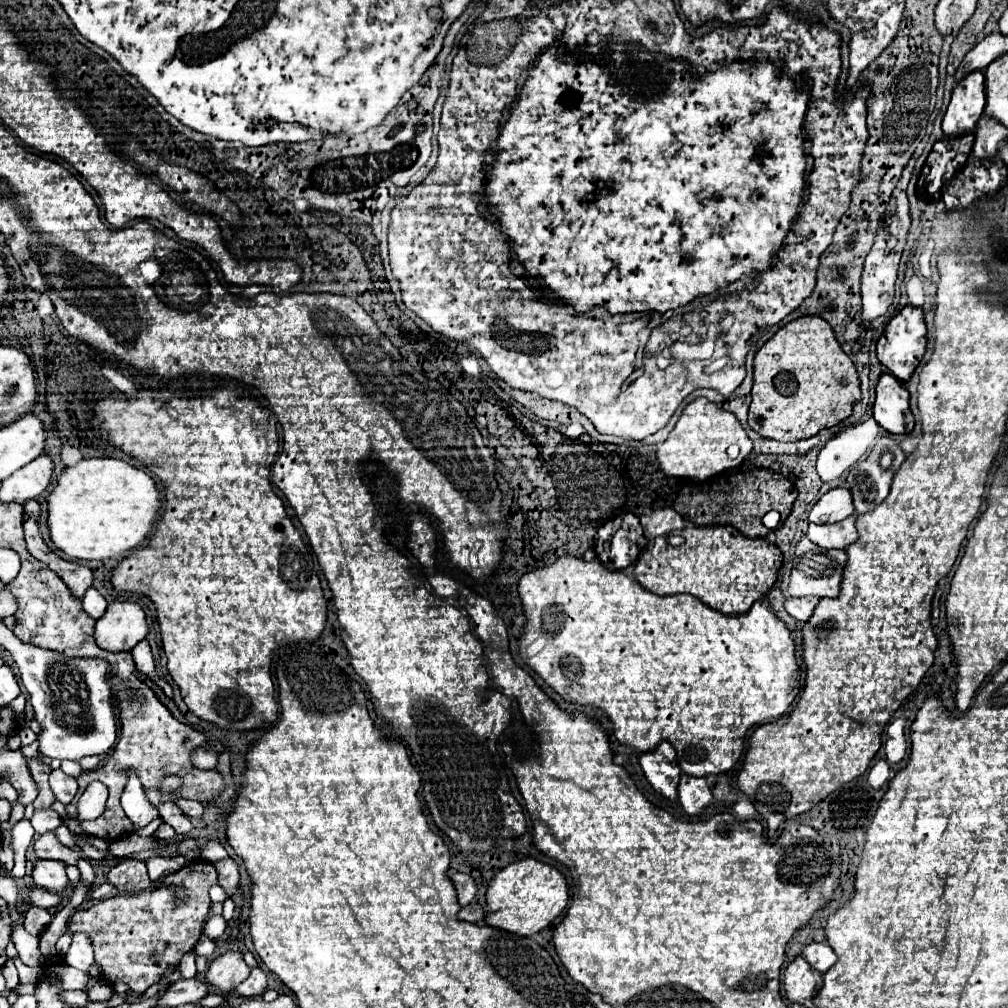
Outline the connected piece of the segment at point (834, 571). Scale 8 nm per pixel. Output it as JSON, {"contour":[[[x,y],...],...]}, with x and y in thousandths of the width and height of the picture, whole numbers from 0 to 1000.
{"contour":[[[796,533],[790,541],[788,555],[786,555],[786,570],[784,570],[784,590],[786,592],[800,592],[800,590],[812,590],[812,592],[831,592],[837,572],[841,551],[831,545],[815,545],[810,543],[802,533]]]}

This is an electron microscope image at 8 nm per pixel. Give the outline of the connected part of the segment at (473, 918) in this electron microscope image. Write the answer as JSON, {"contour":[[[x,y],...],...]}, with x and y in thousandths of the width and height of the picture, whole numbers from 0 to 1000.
{"contour":[[[466,896],[464,900],[458,900],[454,906],[454,910],[458,914],[464,914],[464,916],[480,916],[480,908],[482,908],[482,904],[470,896]]]}

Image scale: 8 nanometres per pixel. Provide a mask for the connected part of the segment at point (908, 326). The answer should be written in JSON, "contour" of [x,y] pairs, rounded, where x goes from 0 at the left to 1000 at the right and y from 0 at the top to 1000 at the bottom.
{"contour":[[[897,305],[881,322],[869,342],[871,356],[899,380],[919,348],[919,320],[915,307]]]}

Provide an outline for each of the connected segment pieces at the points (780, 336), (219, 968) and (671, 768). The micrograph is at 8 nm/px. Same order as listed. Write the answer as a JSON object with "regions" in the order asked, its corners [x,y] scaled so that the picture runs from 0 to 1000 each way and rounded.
{"regions":[[[[812,313],[784,318],[772,326],[748,354],[748,384],[742,420],[756,434],[770,438],[806,434],[843,414],[851,398],[851,368],[829,338],[825,324]]],[[[226,943],[208,955],[204,963],[204,975],[210,979],[210,983],[226,987],[234,983],[234,979],[246,967],[248,967],[248,959],[242,955],[240,945]]],[[[655,737],[649,745],[635,751],[635,761],[645,775],[645,779],[665,795],[671,795],[671,781],[675,777],[675,761],[671,755],[671,745],[665,737]]]]}

